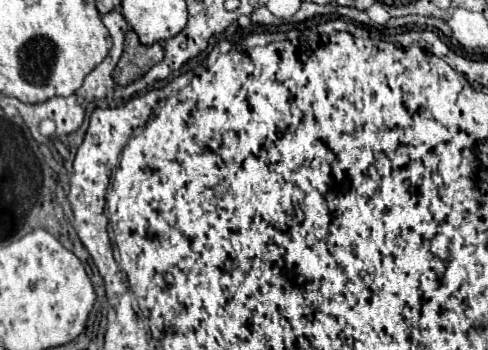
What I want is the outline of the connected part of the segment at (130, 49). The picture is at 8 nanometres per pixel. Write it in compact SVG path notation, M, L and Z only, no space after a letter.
M134 30L126 32L126 40L124 40L124 52L120 62L114 68L114 80L122 86L142 78L154 64L158 64L164 58L164 50L160 44L152 44L152 46L144 46L140 44L138 36Z

